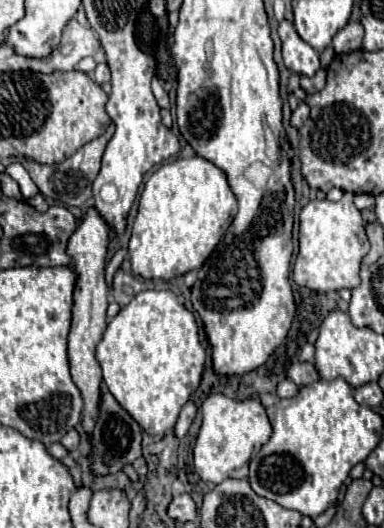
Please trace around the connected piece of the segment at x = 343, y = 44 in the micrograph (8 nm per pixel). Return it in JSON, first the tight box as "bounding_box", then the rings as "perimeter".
{"bounding_box":[332,21,364,55],"perimeter":[[[350,21],[344,29],[340,29],[332,41],[332,47],[338,55],[342,53],[352,53],[356,49],[362,47],[362,37],[364,37],[364,29],[358,21]]]}

